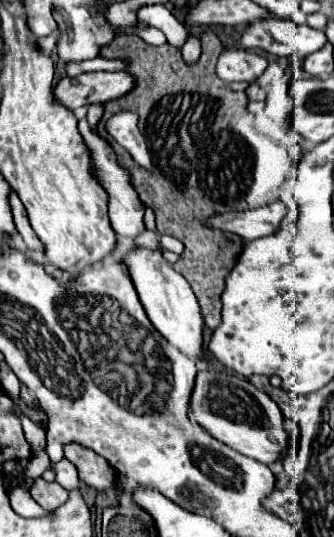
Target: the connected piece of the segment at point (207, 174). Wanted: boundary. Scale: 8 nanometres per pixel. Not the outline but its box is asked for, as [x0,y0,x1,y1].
[97,33,291,329]

